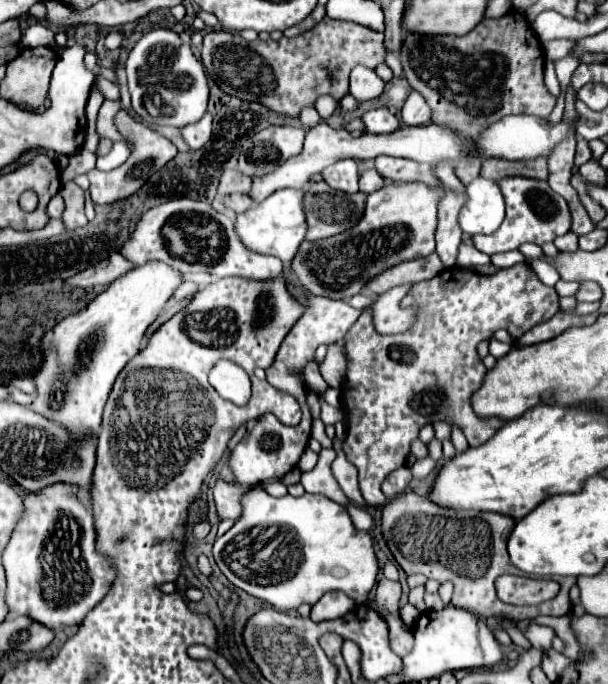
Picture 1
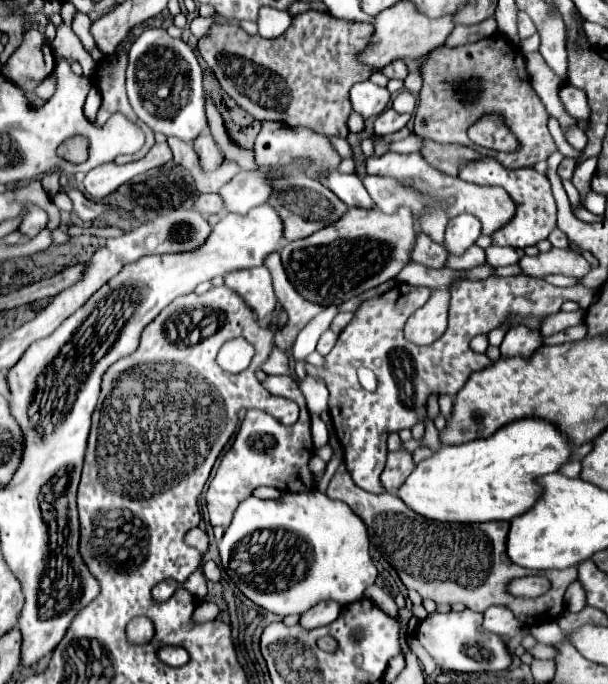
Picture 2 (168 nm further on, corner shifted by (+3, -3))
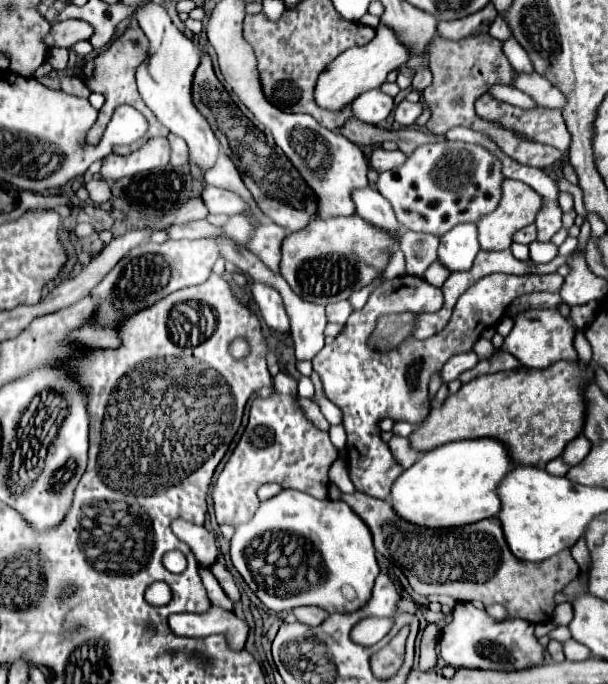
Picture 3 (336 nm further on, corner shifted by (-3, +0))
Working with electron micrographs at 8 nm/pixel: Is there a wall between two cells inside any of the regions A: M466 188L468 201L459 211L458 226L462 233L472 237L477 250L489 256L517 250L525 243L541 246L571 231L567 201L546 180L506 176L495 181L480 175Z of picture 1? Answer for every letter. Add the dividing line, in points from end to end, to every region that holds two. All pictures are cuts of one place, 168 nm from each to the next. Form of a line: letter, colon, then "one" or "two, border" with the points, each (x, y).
A: two, border (496, 181), (505, 204), (504, 217), (491, 233), (471, 236)

